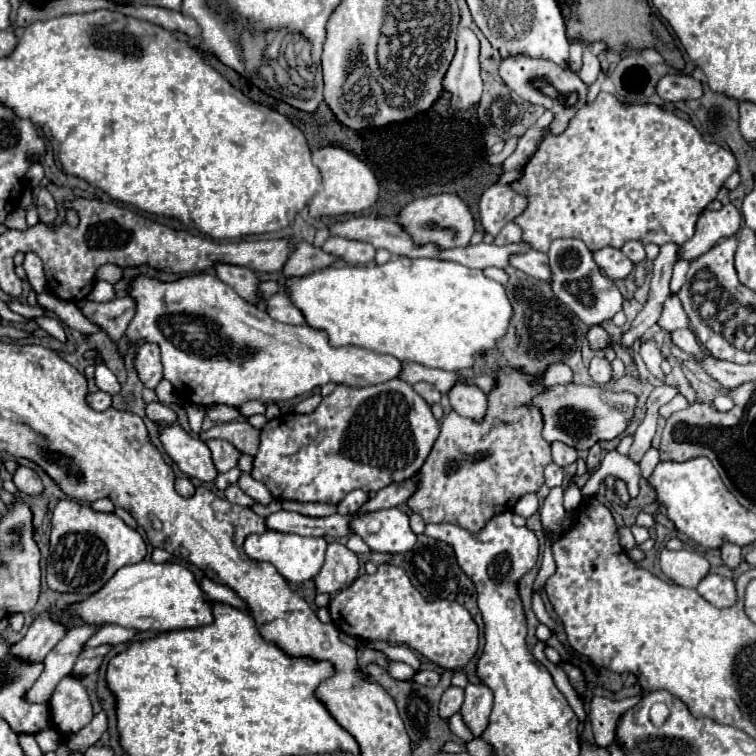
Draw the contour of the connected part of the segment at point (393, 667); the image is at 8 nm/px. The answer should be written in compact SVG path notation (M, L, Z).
M388 660L388 672L392 678L398 678L398 680L412 680L414 676L414 670L408 664L394 662L394 660Z

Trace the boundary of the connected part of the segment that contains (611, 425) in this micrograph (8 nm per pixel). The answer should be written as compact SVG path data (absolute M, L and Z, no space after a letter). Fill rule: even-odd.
M550 386L548 392L532 400L544 416L544 438L548 442L560 440L576 450L588 450L596 440L612 440L626 430L626 422L632 418L636 408L636 396L630 392L610 392L596 386Z

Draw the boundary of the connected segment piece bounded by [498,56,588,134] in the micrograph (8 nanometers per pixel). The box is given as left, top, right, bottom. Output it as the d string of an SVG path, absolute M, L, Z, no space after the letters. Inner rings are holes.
M504 56L500 60L498 74L500 74L502 82L508 88L512 88L520 98L528 100L530 104L542 104L544 108L554 112L554 120L550 124L550 130L554 134L560 134L568 126L568 120L576 114L574 110L578 110L580 104L586 104L588 84L584 84L580 80L578 72L572 70L570 62L566 66L558 66L558 64L552 64L550 60L540 60L540 58L532 58L532 56ZM550 86L552 86L552 94L550 94Z

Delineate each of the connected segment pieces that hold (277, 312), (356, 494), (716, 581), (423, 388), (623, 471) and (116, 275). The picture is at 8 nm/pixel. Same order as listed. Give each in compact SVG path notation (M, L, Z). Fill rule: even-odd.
M278 292L266 300L266 312L268 312L268 316L272 316L274 320L284 322L284 324L294 324L294 326L304 324L302 312L292 306L292 302L288 300L288 296L284 292Z
M352 490L352 492L338 504L338 512L340 512L340 514L356 512L366 500L368 500L368 494L366 494L364 490Z
M708 574L700 584L698 584L698 594L706 598L712 606L716 608L728 608L736 604L736 586L732 578L720 576L720 574Z
M418 382L418 384L414 384L412 388L414 388L430 406L432 406L432 404L438 404L440 398L442 398L442 394L440 394L432 384L428 384L428 382Z
M610 450L600 468L590 476L590 480L584 484L582 488L582 494L584 496L594 496L598 492L598 486L600 482L606 478L606 476L616 476L616 478L622 478L626 484L628 484L628 492L632 498L638 496L638 482L640 482L640 468L638 464L630 458L630 456L624 456L624 454L618 454L616 450Z
M104 264L104 266L100 266L98 272L96 272L96 280L106 280L106 282L110 282L110 284L114 284L116 280L120 280L120 276L122 276L122 272L120 272L120 268L114 266L114 264Z

